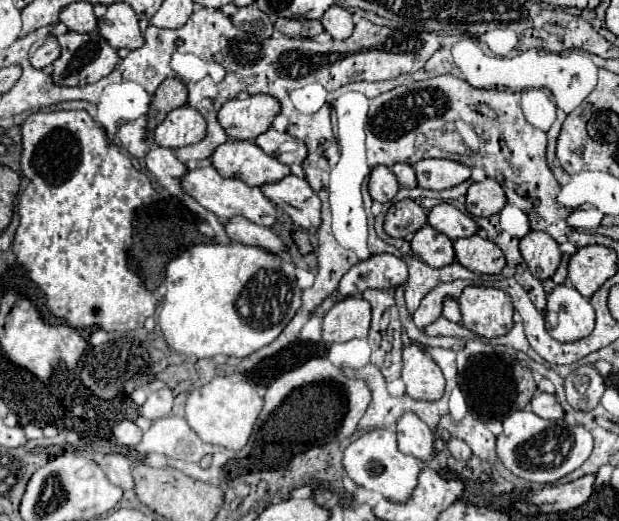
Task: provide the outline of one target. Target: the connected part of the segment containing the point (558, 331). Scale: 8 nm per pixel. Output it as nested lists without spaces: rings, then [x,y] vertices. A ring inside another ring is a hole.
[[[561,284],[557,286],[549,296],[547,296],[547,314],[555,312],[557,314],[557,324],[551,326],[551,322],[547,322],[547,330],[549,334],[559,340],[559,342],[575,342],[575,340],[581,340],[585,336],[591,334],[591,330],[595,328],[595,312],[593,312],[593,306],[587,298],[583,298],[573,286],[569,284]]]

